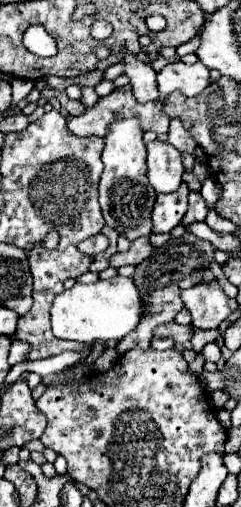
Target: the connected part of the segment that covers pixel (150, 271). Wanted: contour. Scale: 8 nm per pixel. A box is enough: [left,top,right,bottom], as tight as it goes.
[116,232,216,356]

